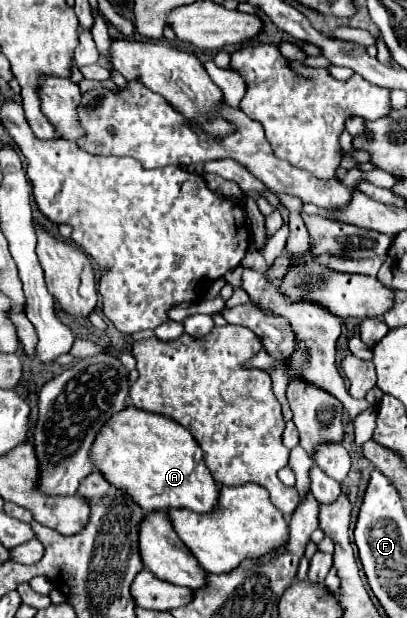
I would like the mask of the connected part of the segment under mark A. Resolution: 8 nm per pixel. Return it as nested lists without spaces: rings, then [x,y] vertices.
[[[126,407],[98,433],[92,447],[92,459],[96,469],[104,473],[114,487],[132,495],[146,513],[170,509],[206,513],[214,511],[218,505],[220,487],[204,463],[200,445],[170,417]]]

